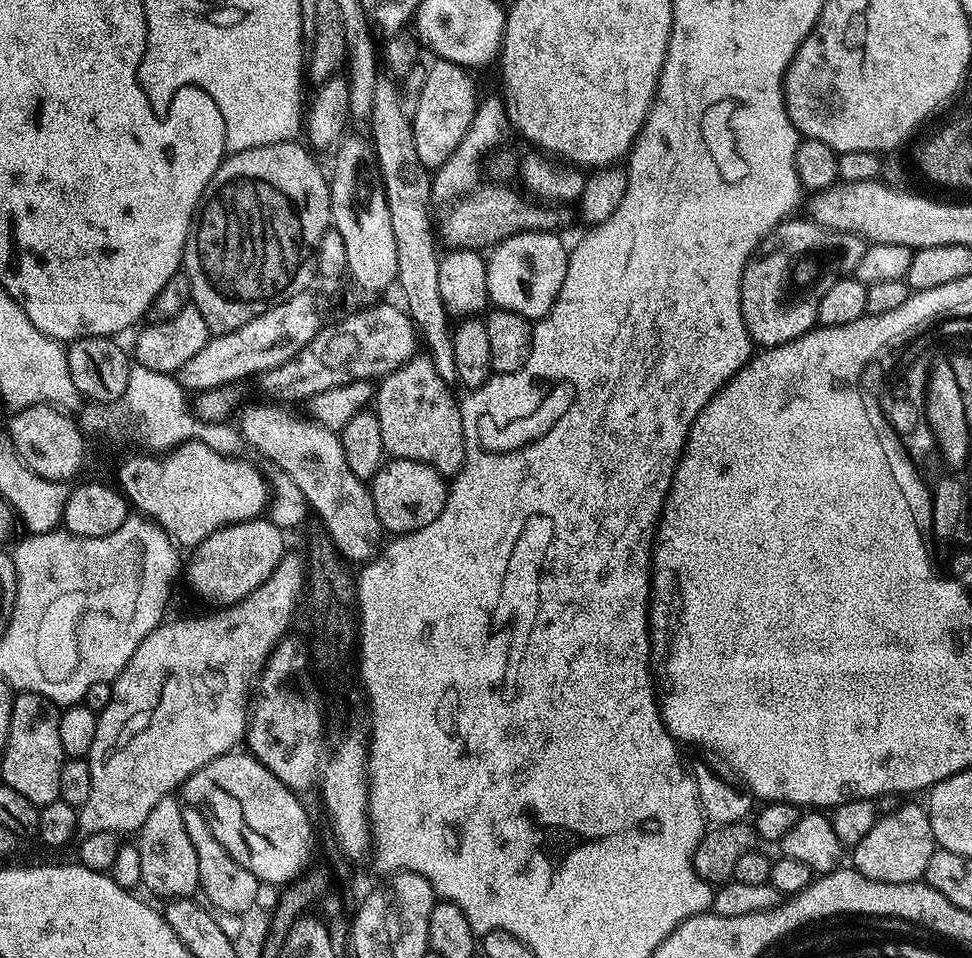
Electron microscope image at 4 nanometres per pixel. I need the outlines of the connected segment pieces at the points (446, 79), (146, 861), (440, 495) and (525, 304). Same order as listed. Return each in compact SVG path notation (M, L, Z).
M437 59L436 64L427 65L426 82L422 82L422 94L418 98L418 110L412 118L414 130L414 147L418 150L418 158L429 170L435 170L458 150L458 142L466 138L466 130L470 130L470 122L474 122L474 114L478 103L476 84L471 80L469 69L449 60Z
M169 794L166 798L162 798L162 802L158 802L158 806L154 806L150 814L146 814L146 822L142 822L138 830L140 840L135 841L138 858L142 860L141 885L145 889L148 887L156 896L165 896L164 900L168 902L177 898L192 898L200 886L198 856L194 854L194 846L191 845L190 838L186 835L186 826L182 823L183 813L181 801L175 795Z
M395 458L384 462L370 480L374 510L380 519L380 527L388 534L413 532L422 526L430 526L438 514L442 514L448 500L449 485L435 468L413 460Z
M552 230L519 232L500 241L487 253L486 286L488 299L495 307L522 314L535 322L554 306L562 290L562 278L566 278L569 253L556 235Z

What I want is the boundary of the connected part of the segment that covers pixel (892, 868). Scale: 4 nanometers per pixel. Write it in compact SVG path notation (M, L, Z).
M901 803L898 810L885 812L874 822L870 834L851 849L851 867L874 882L914 882L924 880L926 866L938 851L927 807Z

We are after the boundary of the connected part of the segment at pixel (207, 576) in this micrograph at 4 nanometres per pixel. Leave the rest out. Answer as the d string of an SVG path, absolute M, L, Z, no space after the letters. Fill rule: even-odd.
M257 518L255 520L243 520L237 524L227 524L224 528L217 529L216 532L210 534L203 542L191 549L189 560L186 560L186 568L188 564L188 584L192 587L192 592L196 596L201 596L206 603L212 604L208 606L227 606L229 604L237 604L242 598L249 596L254 589L262 586L262 582L266 582L266 578L270 578L272 571L278 566L278 562L286 555L286 548L284 548L285 533L277 526L272 524L268 518Z

